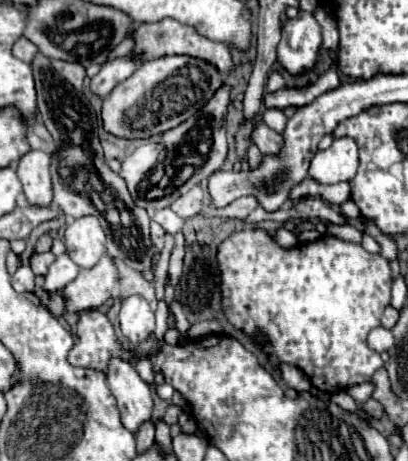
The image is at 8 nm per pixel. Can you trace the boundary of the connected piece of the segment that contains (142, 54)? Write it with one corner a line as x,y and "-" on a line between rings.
163,19
157,23
141,23
139,27
135,27
133,31
135,35
135,53
139,53
139,59
149,61
149,59
157,59
157,57
165,57
165,55
191,55
191,57
199,57
205,59
209,63
213,63
221,73
229,75
233,69
233,61
229,55
229,47
225,43
215,43
209,41
207,37
199,35
193,27
187,27
175,19

